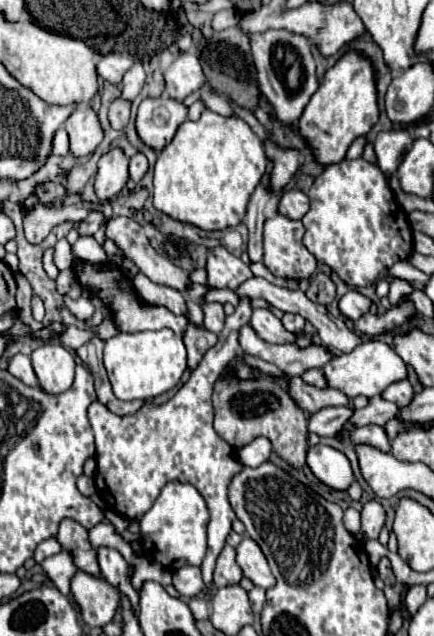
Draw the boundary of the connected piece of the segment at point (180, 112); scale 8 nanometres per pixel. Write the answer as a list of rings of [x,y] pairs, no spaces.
[[[163,94],[159,98],[147,98],[139,104],[135,126],[141,142],[155,152],[161,152],[173,140],[175,130],[185,120],[187,108]]]

